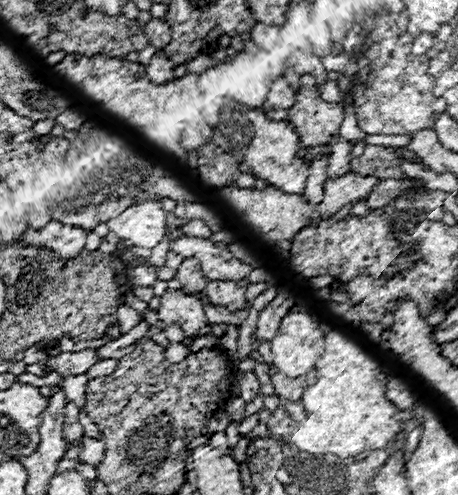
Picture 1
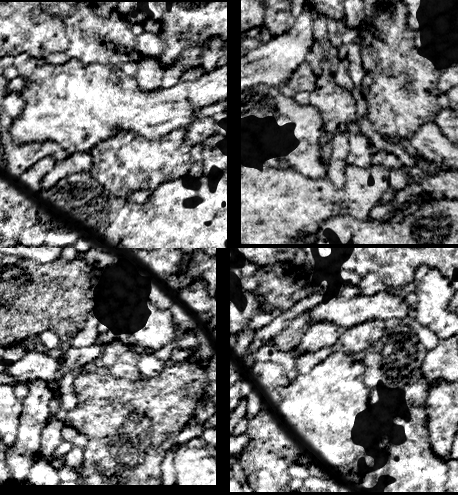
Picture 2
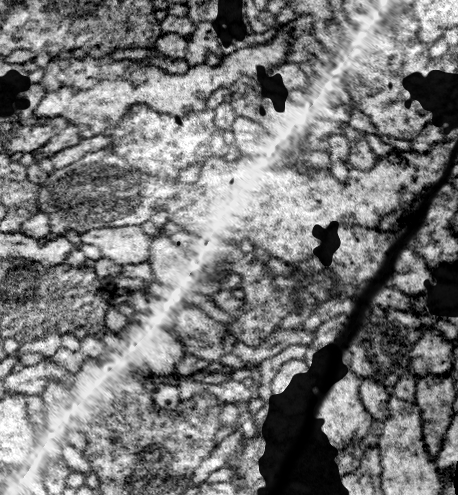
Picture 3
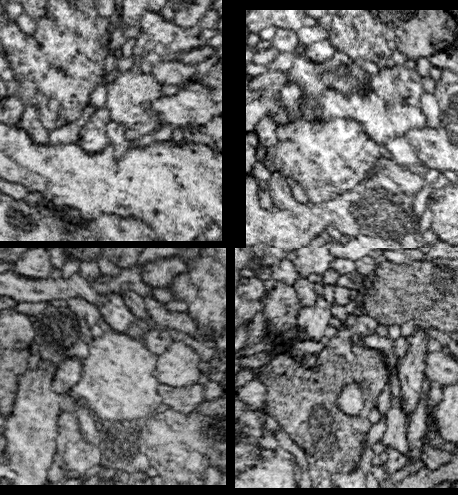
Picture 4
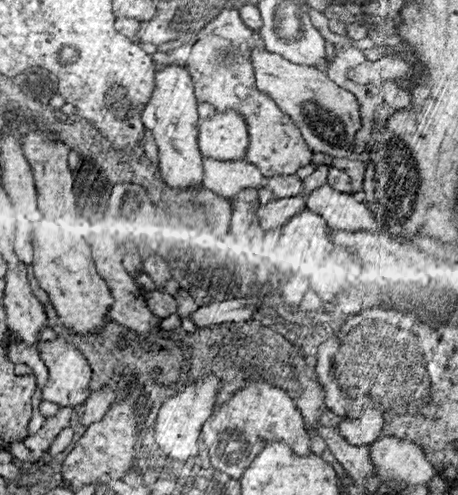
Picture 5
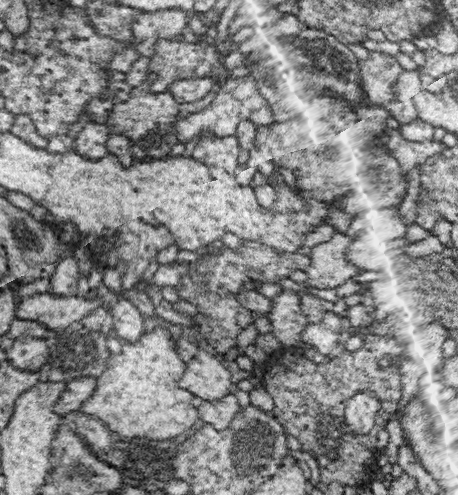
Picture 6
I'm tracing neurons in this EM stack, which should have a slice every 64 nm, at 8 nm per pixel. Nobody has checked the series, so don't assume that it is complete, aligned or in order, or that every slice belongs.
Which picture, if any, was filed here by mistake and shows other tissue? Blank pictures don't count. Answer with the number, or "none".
5

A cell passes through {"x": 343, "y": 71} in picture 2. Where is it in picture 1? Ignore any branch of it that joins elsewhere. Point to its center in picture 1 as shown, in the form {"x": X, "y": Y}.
{"x": 329, "y": 91}

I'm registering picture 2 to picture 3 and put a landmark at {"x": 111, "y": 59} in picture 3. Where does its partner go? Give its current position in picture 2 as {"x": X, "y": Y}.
{"x": 93, "y": 69}

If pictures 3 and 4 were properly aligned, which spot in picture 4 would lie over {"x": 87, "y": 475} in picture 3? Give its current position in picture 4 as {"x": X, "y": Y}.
{"x": 372, "y": 441}

